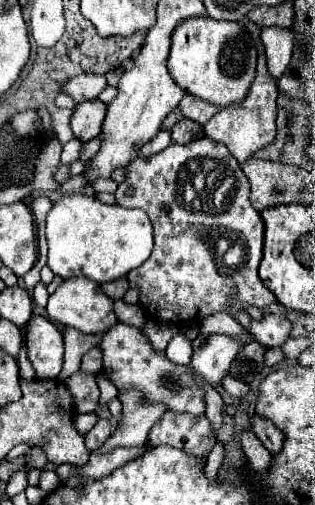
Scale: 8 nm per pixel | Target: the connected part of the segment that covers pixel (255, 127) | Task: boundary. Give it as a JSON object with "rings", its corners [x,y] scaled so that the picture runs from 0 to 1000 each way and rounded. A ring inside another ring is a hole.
{"rings":[[[797,40],[778,48],[797,63],[797,71],[810,75],[816,83],[816,99],[822,99],[822,123],[816,123],[816,147],[810,147],[810,158],[790,174],[790,186],[771,194],[765,206],[746,206],[746,210],[727,210],[727,214],[708,214],[695,226],[683,226],[644,253],[651,253],[651,269],[683,277],[683,281],[702,281],[727,293],[727,301],[752,313],[752,321],[778,321],[784,313],[797,313],[816,297],[854,289],[873,273],[873,230],[879,230],[879,210],[873,210],[873,198],[879,198],[879,158],[860,154],[848,147],[848,131],[841,131],[841,111],[835,111],[835,91],[829,91],[829,79],[822,79],[822,51],[810,51]]]}

